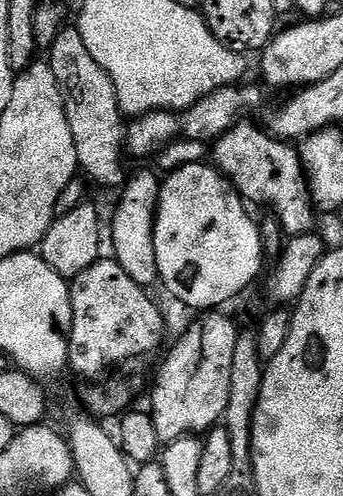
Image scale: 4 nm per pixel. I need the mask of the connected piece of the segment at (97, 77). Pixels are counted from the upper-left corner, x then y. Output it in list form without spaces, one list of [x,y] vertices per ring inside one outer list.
[[[76,26],[60,30],[56,42],[52,42],[48,50],[48,63],[60,86],[68,130],[72,130],[72,142],[76,142],[79,169],[87,172],[102,188],[121,189],[128,179],[126,164],[122,161],[126,152],[127,125],[118,105],[112,78],[108,78],[100,62],[88,54],[88,46],[84,46],[84,38],[80,38],[80,30]]]

